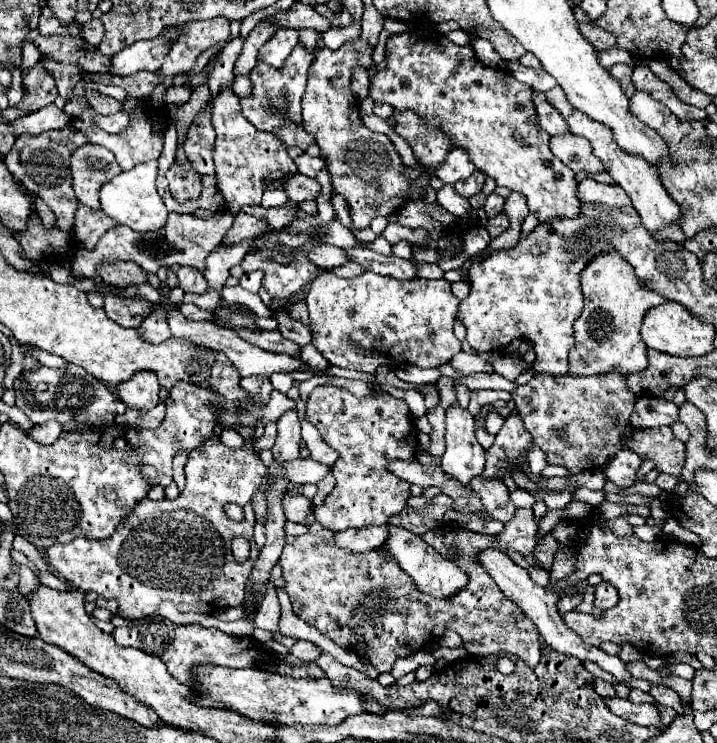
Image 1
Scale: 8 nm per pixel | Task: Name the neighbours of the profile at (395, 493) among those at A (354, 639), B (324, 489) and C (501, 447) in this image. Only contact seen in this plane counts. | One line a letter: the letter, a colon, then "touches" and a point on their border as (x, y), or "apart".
A: touches (325, 526)
B: touches (329, 491)
C: apart

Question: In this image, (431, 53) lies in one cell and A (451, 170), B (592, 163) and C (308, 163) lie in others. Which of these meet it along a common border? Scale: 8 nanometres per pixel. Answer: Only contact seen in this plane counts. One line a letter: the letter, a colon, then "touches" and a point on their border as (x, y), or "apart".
A: touches (467, 156)
B: touches (559, 158)
C: apart

